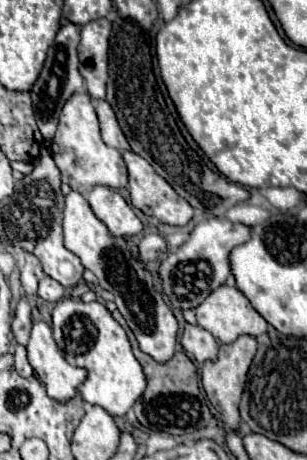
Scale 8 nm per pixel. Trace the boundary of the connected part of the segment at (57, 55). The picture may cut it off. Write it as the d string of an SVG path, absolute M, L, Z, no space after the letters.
M67 23L61 27L61 31L55 37L55 45L49 47L47 53L47 61L45 67L37 79L37 83L31 89L31 99L33 99L33 107L35 107L35 121L39 125L39 131L45 139L51 139L55 135L57 129L57 119L59 113L65 105L65 101L77 93L85 89L83 77L79 73L79 57L77 57L77 45L79 45L79 25Z

